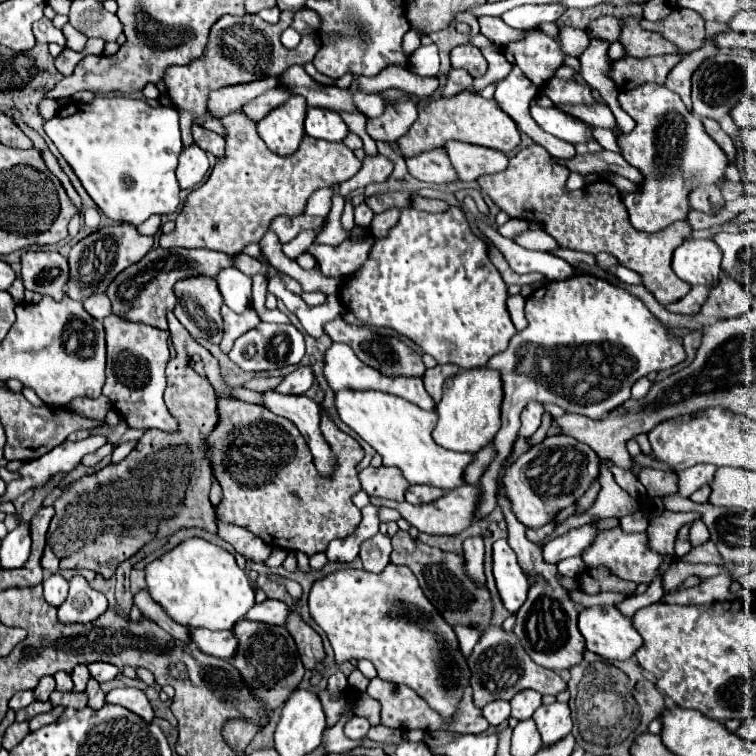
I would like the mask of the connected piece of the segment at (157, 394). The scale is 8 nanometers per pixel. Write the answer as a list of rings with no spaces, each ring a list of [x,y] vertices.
[[[112,314],[106,316],[104,330],[106,330],[108,364],[106,364],[106,384],[102,394],[110,398],[114,410],[122,416],[128,428],[140,428],[140,430],[158,428],[164,432],[176,432],[178,422],[174,420],[174,416],[170,416],[162,400],[166,388],[164,368],[166,362],[170,360],[170,352],[168,352],[170,332],[146,324],[126,322]]]

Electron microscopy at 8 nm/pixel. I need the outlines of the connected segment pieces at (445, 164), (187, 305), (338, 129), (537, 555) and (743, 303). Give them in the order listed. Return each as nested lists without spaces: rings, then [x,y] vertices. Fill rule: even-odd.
[[[432,150],[432,152],[418,154],[410,158],[406,164],[408,164],[408,172],[422,182],[430,182],[430,184],[458,182],[456,170],[450,164],[450,158],[446,156],[444,150]]]
[[[192,276],[174,284],[174,294],[178,300],[174,306],[174,316],[190,332],[190,336],[220,344],[222,296],[216,280],[210,276]]]
[[[312,106],[306,112],[304,130],[312,138],[320,138],[328,142],[342,142],[344,136],[348,134],[346,124],[336,112],[330,112],[326,108],[312,108]]]
[[[502,488],[498,492],[498,506],[504,510],[504,518],[508,522],[508,544],[516,552],[522,572],[532,578],[532,584],[528,588],[528,600],[522,604],[522,608],[516,614],[518,620],[514,626],[514,634],[520,638],[524,650],[538,666],[550,668],[554,672],[570,670],[574,664],[582,662],[582,654],[584,654],[584,640],[582,640],[582,634],[578,632],[578,626],[576,626],[578,608],[572,602],[568,590],[560,584],[556,566],[546,564],[542,560],[542,550],[526,538],[526,526],[522,526],[516,520],[516,516],[512,514]],[[538,576],[544,578],[544,582],[540,582]]]
[[[722,278],[720,284],[712,288],[708,298],[710,300],[706,300],[706,304],[702,306],[702,314],[716,320],[742,316],[754,306],[748,292],[736,280],[728,278]]]

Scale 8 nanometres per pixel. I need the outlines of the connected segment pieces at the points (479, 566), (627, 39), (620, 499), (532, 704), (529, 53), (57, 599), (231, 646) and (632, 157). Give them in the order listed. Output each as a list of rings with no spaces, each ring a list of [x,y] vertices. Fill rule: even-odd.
[[[470,536],[464,540],[464,558],[466,558],[466,574],[484,584],[484,542],[480,536]]]
[[[640,16],[622,18],[620,26],[620,44],[626,50],[626,56],[646,58],[660,54],[676,54],[676,46],[656,32],[648,32],[640,26]]]
[[[608,468],[600,470],[600,484],[602,484],[602,490],[600,490],[598,498],[594,500],[594,504],[588,510],[584,510],[582,514],[570,516],[562,524],[558,524],[556,530],[538,544],[540,548],[544,544],[548,544],[550,540],[566,534],[572,528],[580,528],[580,526],[586,526],[586,524],[590,524],[594,520],[602,520],[602,518],[622,518],[622,516],[632,514],[632,512],[638,510],[636,500],[630,498],[620,486],[616,486],[614,476],[610,474]]]
[[[524,690],[524,692],[520,692],[518,696],[514,696],[514,698],[510,700],[512,718],[516,718],[518,722],[528,720],[528,718],[534,714],[534,710],[542,704],[540,700],[542,700],[542,696],[540,696],[538,692],[534,692],[534,690]]]
[[[560,26],[556,38],[544,34],[540,28],[534,28],[534,30],[528,30],[522,40],[508,42],[502,48],[506,58],[508,58],[508,62],[512,62],[514,68],[520,74],[508,74],[504,80],[498,82],[496,84],[496,92],[494,92],[494,100],[518,124],[520,132],[530,136],[536,144],[544,146],[550,152],[550,156],[560,158],[560,160],[570,160],[576,154],[574,146],[572,144],[562,144],[562,140],[558,140],[556,136],[550,136],[550,134],[542,132],[542,128],[538,128],[538,124],[534,124],[534,120],[530,118],[528,106],[530,106],[530,100],[538,96],[538,92],[542,90],[544,82],[548,82],[554,76],[556,68],[560,68],[564,64],[564,58],[566,56],[576,56],[578,58],[588,48],[588,44],[590,44],[590,38],[588,38],[588,34],[584,30],[570,28],[570,26]]]
[[[50,574],[50,576],[46,576],[42,586],[44,586],[44,598],[46,598],[46,602],[50,606],[54,606],[54,608],[60,608],[62,600],[66,600],[68,582],[62,576],[58,576],[58,574]]]
[[[190,628],[190,634],[192,644],[210,656],[230,660],[238,650],[238,638],[234,632],[212,632],[206,628]]]
[[[646,82],[642,86],[628,90],[628,92],[620,92],[618,102],[620,102],[620,108],[626,114],[630,114],[636,122],[636,128],[630,134],[618,136],[618,146],[622,148],[620,154],[624,156],[624,160],[628,164],[638,168],[644,176],[644,180],[638,184],[638,190],[622,192],[622,200],[624,200],[624,206],[628,210],[630,224],[634,228],[642,230],[642,232],[658,232],[658,230],[668,228],[670,224],[674,224],[678,220],[686,220],[686,216],[690,212],[690,206],[688,206],[690,188],[694,188],[694,184],[714,184],[714,186],[718,186],[722,180],[726,180],[726,168],[730,164],[726,154],[706,134],[702,122],[686,110],[680,96],[676,92],[670,92],[662,84]]]

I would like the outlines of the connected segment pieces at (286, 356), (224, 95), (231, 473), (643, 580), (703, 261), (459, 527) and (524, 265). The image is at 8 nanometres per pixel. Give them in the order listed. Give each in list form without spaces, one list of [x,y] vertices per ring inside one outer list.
[[[260,322],[254,330],[242,334],[228,354],[228,358],[246,372],[284,368],[290,364],[298,364],[302,356],[304,356],[304,336],[292,324],[268,324],[268,322]]]
[[[266,78],[266,80],[256,80],[250,84],[236,84],[236,86],[226,86],[222,90],[216,90],[208,96],[208,112],[214,118],[228,116],[230,112],[240,110],[244,104],[260,96],[262,92],[274,88],[278,84],[278,78]]]
[[[234,398],[218,400],[218,416],[220,422],[216,424],[214,432],[208,436],[208,444],[210,444],[208,460],[212,464],[214,478],[222,484],[224,498],[218,506],[218,516],[224,522],[246,528],[254,536],[262,538],[268,546],[300,550],[306,556],[324,552],[328,542],[334,538],[346,538],[354,534],[356,526],[360,524],[360,510],[352,504],[352,496],[360,490],[356,464],[364,458],[364,450],[354,438],[340,432],[336,424],[326,414],[322,414],[322,434],[330,444],[332,452],[338,456],[336,474],[332,478],[322,478],[316,472],[312,454],[306,448],[302,434],[290,420],[276,416],[264,406],[246,404]]]
[[[622,528],[598,532],[594,542],[582,552],[582,558],[588,568],[606,568],[610,570],[610,574],[620,576],[622,580],[630,580],[634,584],[650,584],[666,560],[664,554],[658,554],[652,548],[648,548],[646,534],[638,534],[638,532],[626,534]]]
[[[688,238],[672,254],[674,272],[688,284],[712,284],[720,278],[722,250],[710,238]]]
[[[460,486],[460,488],[454,488],[454,492],[448,492],[444,494],[442,498],[430,502],[430,504],[420,504],[420,506],[414,506],[410,502],[394,502],[394,500],[384,500],[384,498],[374,498],[370,496],[370,502],[374,506],[386,506],[386,508],[394,508],[402,514],[402,518],[418,528],[418,532],[424,532],[424,534],[432,534],[432,536],[440,536],[440,534],[460,534],[462,530],[466,530],[472,520],[474,520],[474,510],[476,510],[476,504],[478,504],[478,486]]]
[[[478,220],[476,222],[478,228],[482,230],[482,234],[492,240],[500,250],[502,254],[506,256],[510,268],[516,272],[516,274],[526,274],[526,272],[540,272],[544,274],[548,280],[566,280],[574,274],[574,268],[558,258],[558,256],[552,256],[548,252],[534,252],[534,250],[526,250],[518,244],[514,244],[510,238],[502,238],[496,228],[488,226],[486,222]]]

